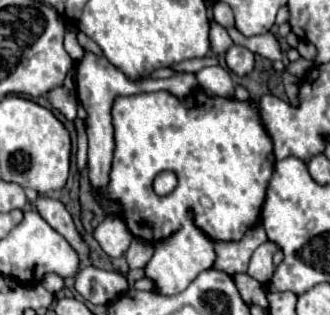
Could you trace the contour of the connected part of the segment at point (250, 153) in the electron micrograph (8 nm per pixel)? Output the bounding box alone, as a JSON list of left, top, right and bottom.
[104,90,274,242]

